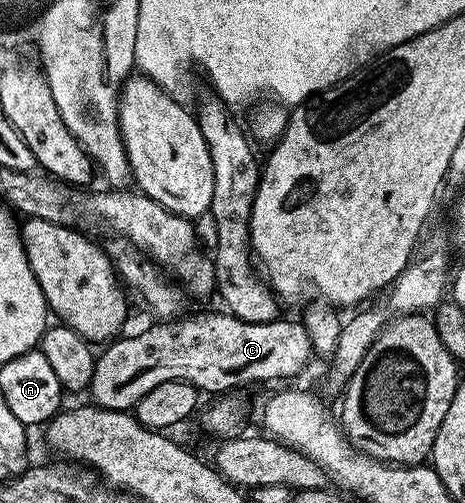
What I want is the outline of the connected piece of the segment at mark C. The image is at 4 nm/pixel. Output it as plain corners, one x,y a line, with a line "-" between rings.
206,311
203,315
187,314
169,321
154,321
147,331
142,331
139,335
130,335
127,339
115,338
105,348
107,351
103,355
101,352
94,360
94,372
88,388
88,395
94,398
91,399
93,406
103,407
111,413
126,413
138,404
144,393
156,389
156,385
164,385
164,381
184,381
197,387
202,393
230,393
238,389
234,387
242,387
245,383
290,379
309,365
312,348
305,325
301,321
294,320
293,323
290,319
279,317
267,323
249,323
218,311

